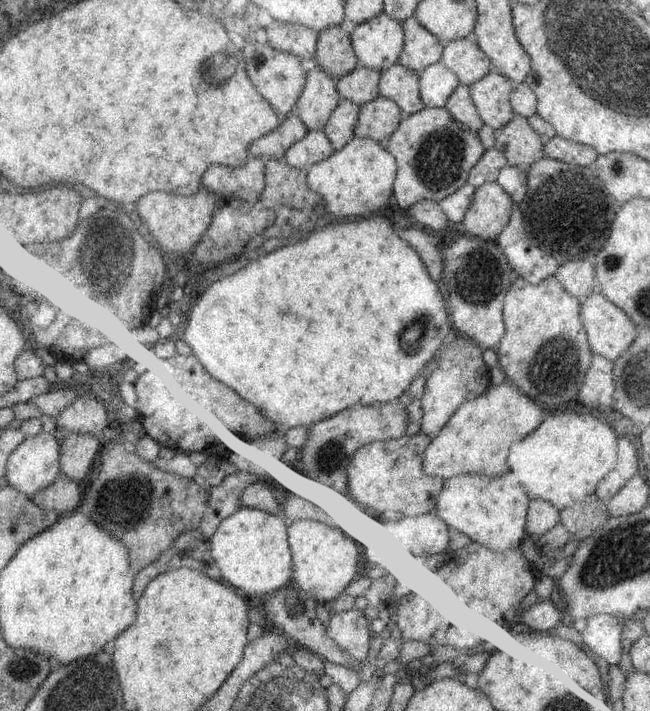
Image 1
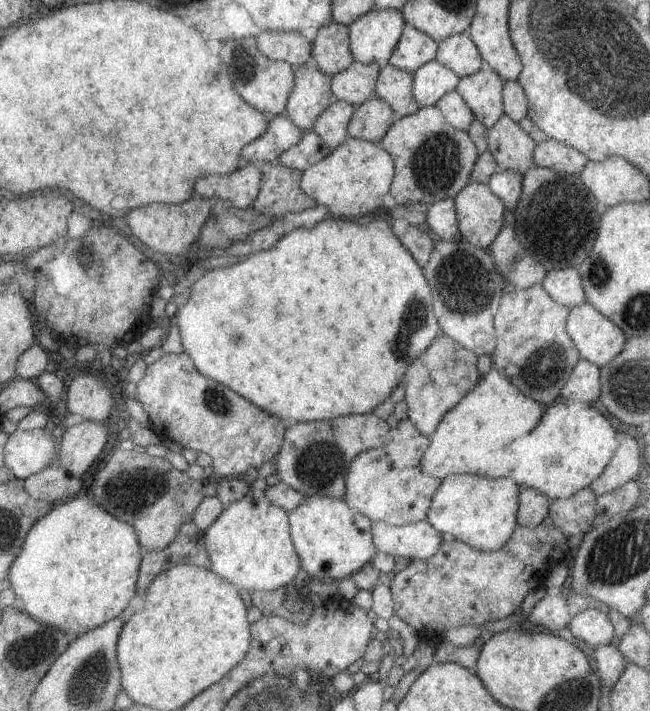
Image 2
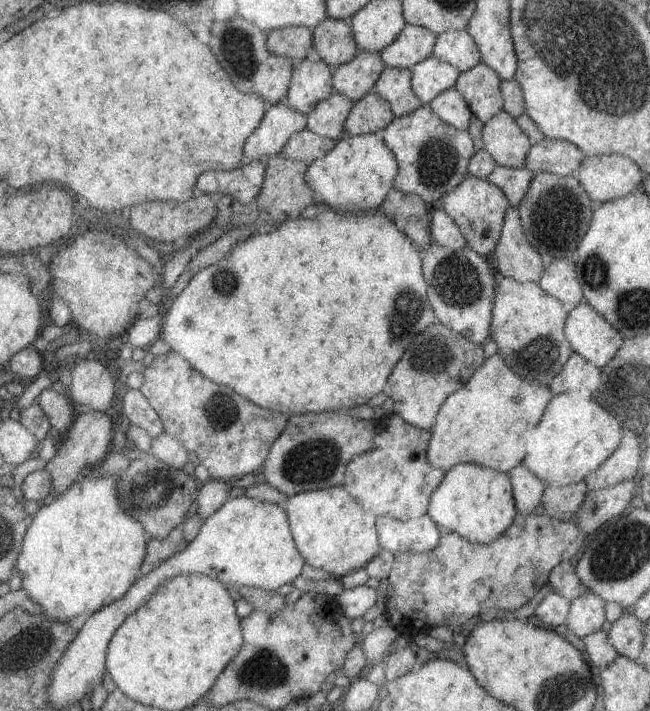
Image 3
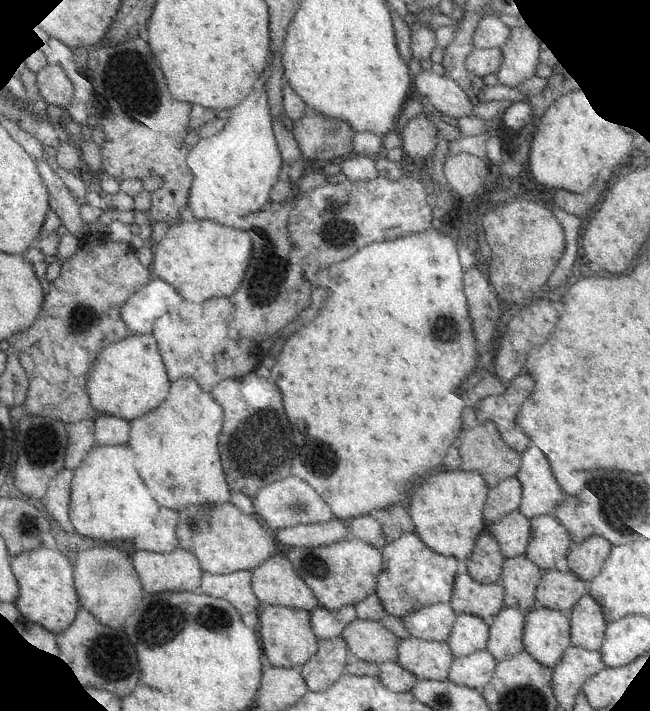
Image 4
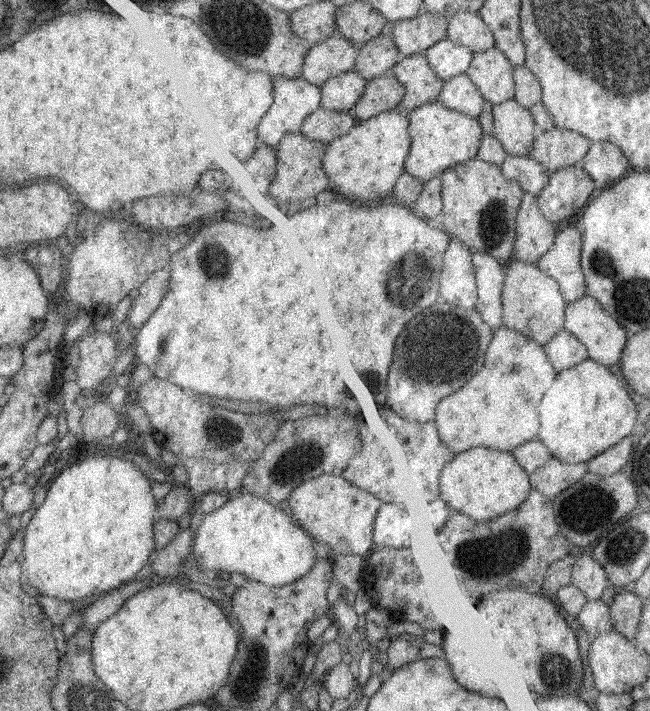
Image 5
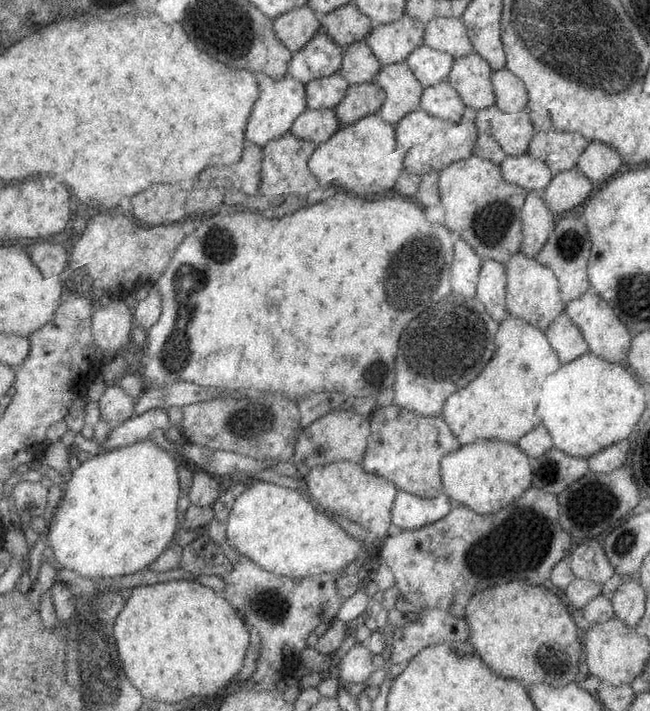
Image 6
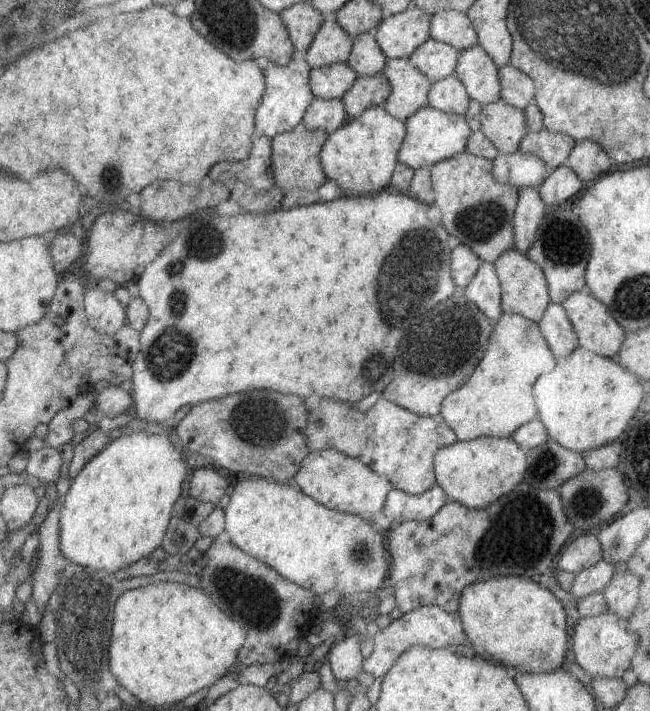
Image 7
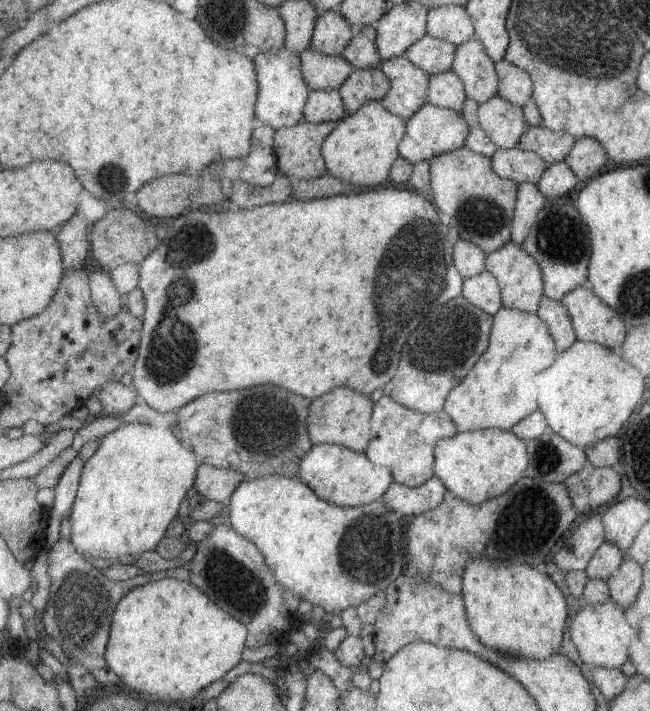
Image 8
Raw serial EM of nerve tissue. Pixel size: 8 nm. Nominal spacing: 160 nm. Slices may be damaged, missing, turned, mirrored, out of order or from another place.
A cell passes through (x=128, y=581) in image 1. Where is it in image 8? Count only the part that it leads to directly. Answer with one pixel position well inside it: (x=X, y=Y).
(x=131, y=488)

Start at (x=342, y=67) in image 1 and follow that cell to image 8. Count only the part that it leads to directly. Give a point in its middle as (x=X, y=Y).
(x=362, y=7)

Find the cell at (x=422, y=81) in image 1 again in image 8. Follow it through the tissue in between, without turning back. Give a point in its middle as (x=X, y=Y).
(x=434, y=56)

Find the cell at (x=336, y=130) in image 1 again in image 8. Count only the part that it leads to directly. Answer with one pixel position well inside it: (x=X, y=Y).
(x=322, y=73)

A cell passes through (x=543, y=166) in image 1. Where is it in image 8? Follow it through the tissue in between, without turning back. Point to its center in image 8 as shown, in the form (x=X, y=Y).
(x=558, y=179)

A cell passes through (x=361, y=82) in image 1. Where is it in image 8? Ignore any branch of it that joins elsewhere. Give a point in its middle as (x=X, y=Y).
(x=361, y=53)

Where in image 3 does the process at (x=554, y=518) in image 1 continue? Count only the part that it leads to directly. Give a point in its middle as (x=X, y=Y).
(x=527, y=490)

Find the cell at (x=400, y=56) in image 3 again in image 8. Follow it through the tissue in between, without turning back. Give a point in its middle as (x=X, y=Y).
(x=403, y=25)

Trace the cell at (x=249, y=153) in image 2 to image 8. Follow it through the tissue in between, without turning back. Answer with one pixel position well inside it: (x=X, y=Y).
(x=282, y=93)

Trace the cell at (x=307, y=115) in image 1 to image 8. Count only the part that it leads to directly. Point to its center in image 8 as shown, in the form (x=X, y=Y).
(x=331, y=34)

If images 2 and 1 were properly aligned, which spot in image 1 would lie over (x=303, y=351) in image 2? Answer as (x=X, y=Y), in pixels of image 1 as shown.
(x=308, y=345)

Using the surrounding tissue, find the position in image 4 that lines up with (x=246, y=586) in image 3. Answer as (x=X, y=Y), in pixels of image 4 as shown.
(x=201, y=135)

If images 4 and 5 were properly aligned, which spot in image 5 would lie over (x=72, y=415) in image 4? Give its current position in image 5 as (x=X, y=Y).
(x=546, y=508)

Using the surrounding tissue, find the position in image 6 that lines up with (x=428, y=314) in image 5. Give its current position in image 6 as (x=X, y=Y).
(x=433, y=314)

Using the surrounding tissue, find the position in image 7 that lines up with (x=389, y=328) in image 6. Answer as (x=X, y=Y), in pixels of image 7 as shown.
(x=381, y=330)

